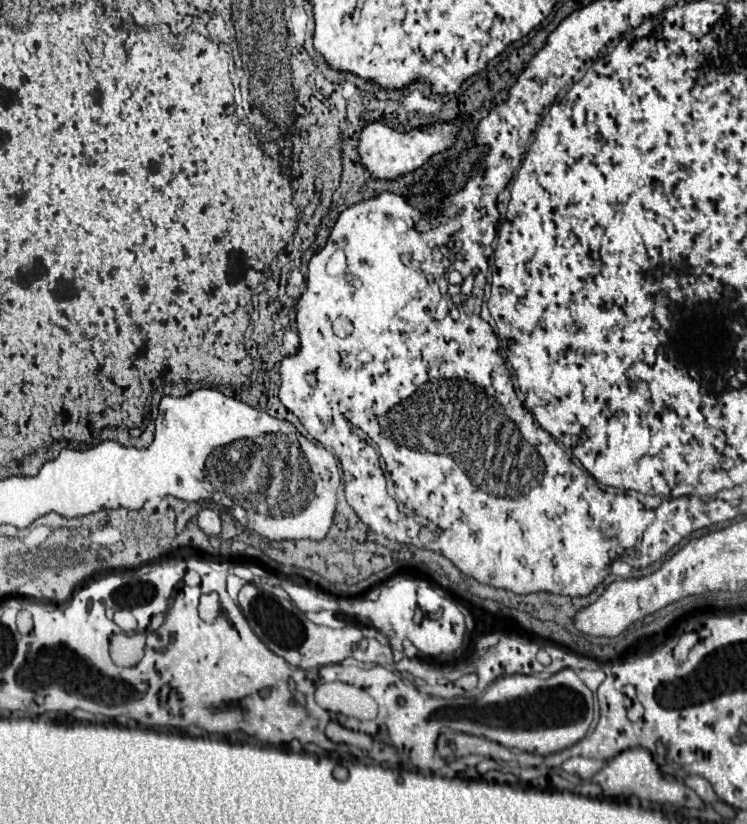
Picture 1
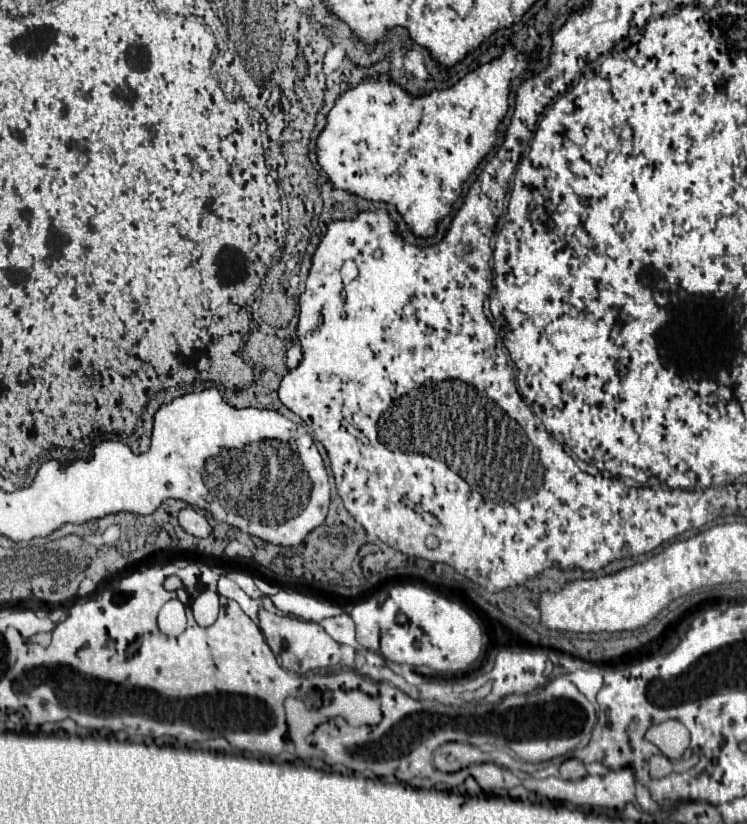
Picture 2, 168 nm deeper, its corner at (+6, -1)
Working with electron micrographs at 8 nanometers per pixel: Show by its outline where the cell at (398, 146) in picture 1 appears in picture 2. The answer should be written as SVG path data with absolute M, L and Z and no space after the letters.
M504 45L502 49L502 55L498 59L492 59L490 63L482 63L478 65L474 71L470 71L468 75L464 75L456 85L448 87L448 89L430 89L428 93L424 95L418 95L418 97L412 97L408 91L404 91L398 83L394 83L390 79L388 73L380 73L376 77L366 77L362 81L358 81L358 85L354 85L352 89L346 89L342 95L338 95L334 107L330 109L330 113L326 115L326 127L322 129L322 133L318 135L316 139L316 157L318 157L318 165L320 169L328 175L330 183L336 187L336 189L342 189L342 191L348 191L352 195L360 195L368 201L384 201L388 205L394 205L396 211L402 215L402 219L406 221L408 229L416 235L416 237L432 237L436 233L436 227L438 223L452 211L452 205L456 203L456 199L460 197L462 193L462 185L464 181L468 179L468 175L478 167L478 163L490 153L490 149L494 147L496 143L496 137L498 137L498 125L500 121L506 117L508 113L508 89L510 89L510 81L520 77L530 65L536 65L538 63L538 53L540 53L540 47L532 51L532 55L524 55L520 53L514 45Z

